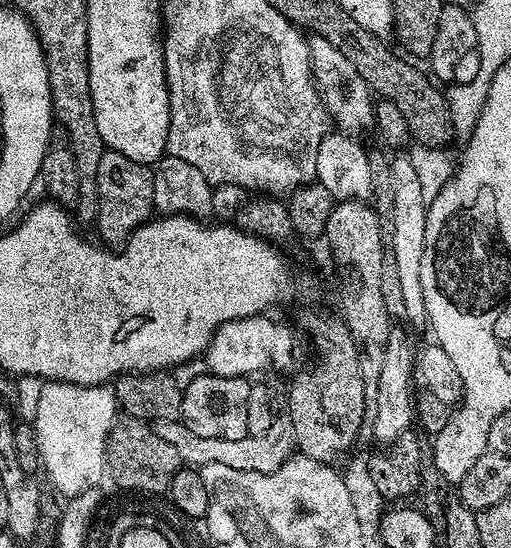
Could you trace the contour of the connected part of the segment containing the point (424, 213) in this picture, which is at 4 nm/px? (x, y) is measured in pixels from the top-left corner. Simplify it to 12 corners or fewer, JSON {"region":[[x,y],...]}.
{"region":[[409,153],[389,159],[405,321],[427,325],[420,259],[429,205]]}

